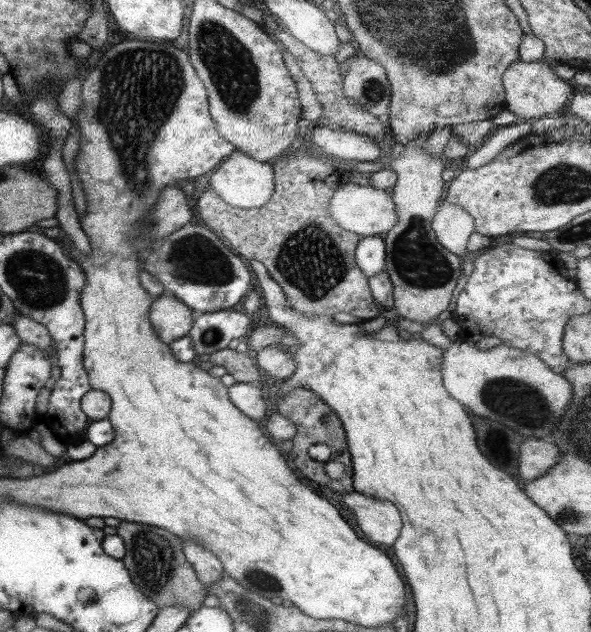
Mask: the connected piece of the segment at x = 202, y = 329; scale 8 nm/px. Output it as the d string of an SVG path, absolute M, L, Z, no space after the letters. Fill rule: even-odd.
M237 308L196 315L187 336L192 340L197 356L227 348L235 338L245 337L252 321L249 314Z

